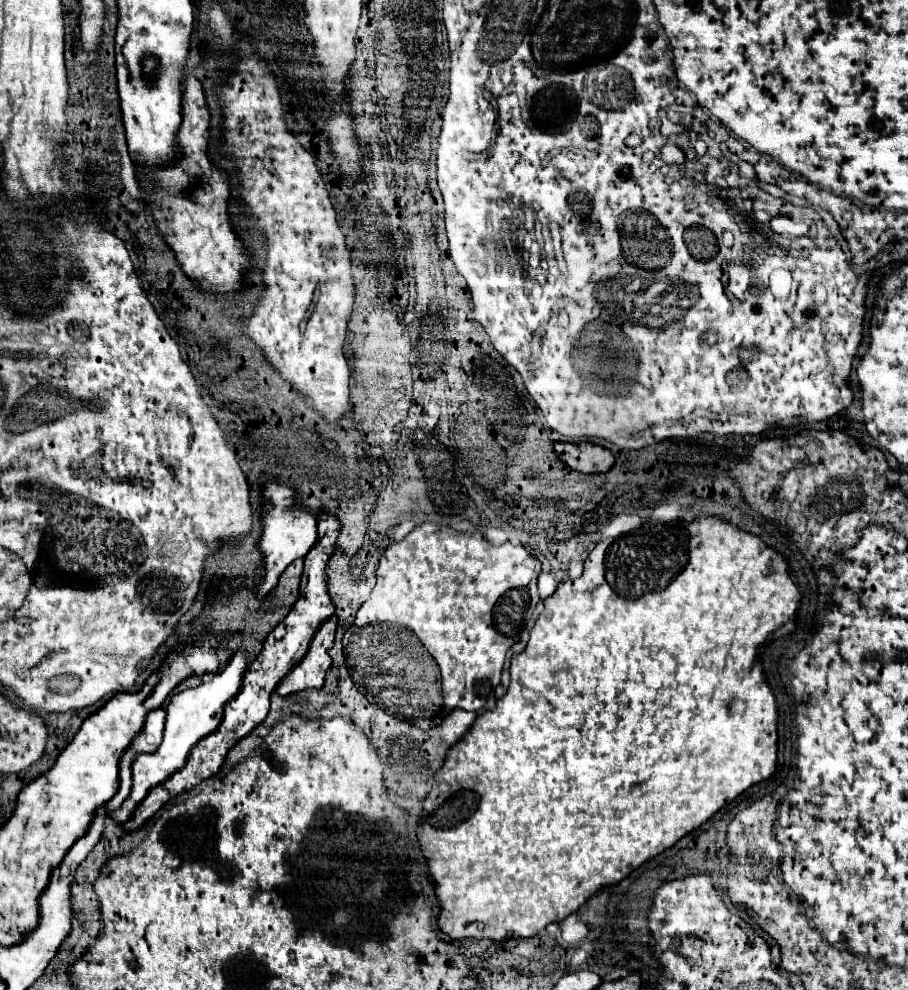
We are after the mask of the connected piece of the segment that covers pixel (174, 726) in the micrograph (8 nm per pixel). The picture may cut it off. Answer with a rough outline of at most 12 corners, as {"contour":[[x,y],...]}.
{"contour":[[247,652],[169,702],[157,752],[133,762],[133,788],[111,812],[127,822],[149,790],[185,766],[241,690]]}

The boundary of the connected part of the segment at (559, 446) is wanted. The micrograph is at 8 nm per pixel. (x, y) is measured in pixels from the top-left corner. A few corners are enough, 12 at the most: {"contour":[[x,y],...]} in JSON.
{"contour":[[555,442],[569,468],[607,472],[613,452],[593,442]]}

